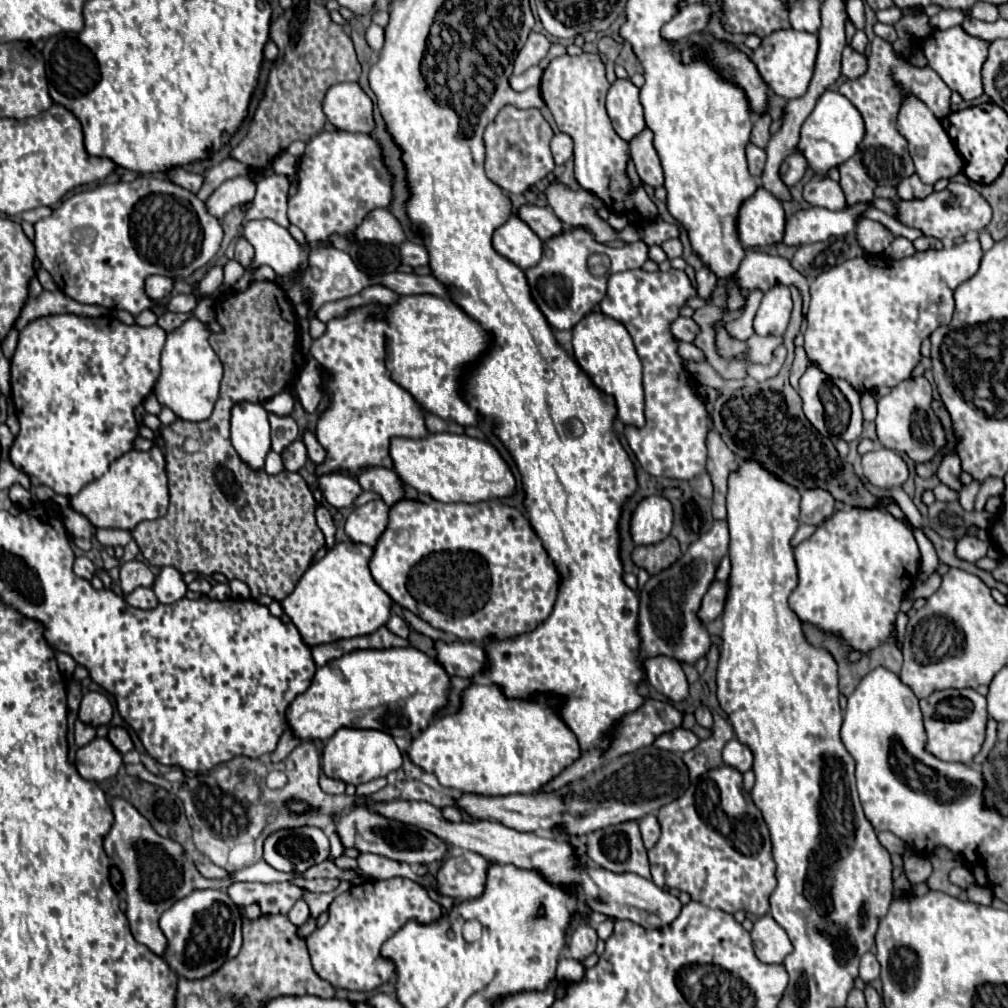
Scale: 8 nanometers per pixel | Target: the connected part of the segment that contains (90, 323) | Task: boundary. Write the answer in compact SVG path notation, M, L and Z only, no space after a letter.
M57 314L57 316L45 316L45 318L37 318L31 324L27 324L21 334L19 334L19 344L17 350L11 358L11 398L13 398L13 406L15 406L15 414L19 418L21 424L21 432L15 438L13 446L11 446L11 462L15 468L21 468L21 472L25 472L31 480L31 488L37 484L49 486L51 490L55 490L57 494L63 496L75 496L77 492L81 492L81 488L89 482L93 482L95 478L103 476L109 468L109 464L119 458L121 454L131 450L133 438L139 434L139 426L137 420L133 416L133 410L137 404L141 404L145 400L145 396L153 390L161 366L161 350L165 344L165 330L161 330L157 324L149 326L149 328L141 328L141 326L125 326L123 322L119 322L113 316L103 316L103 318L83 318L83 316L75 316L75 314Z

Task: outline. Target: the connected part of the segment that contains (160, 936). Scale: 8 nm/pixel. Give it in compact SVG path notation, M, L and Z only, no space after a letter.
M115 796L111 800L111 808L113 808L115 820L111 824L111 830L105 836L105 852L123 874L123 888L127 892L127 920L131 924L131 932L135 940L147 946L153 954L161 958L165 958L165 934L159 928L159 918L161 918L161 912L165 912L171 904L189 896L193 890L227 888L231 882L237 882L237 880L247 880L247 882L277 880L269 876L273 868L269 868L267 864L255 864L255 868L247 866L243 870L237 870L231 878L225 878L225 880L207 880L197 872L195 864L187 860L183 846L171 838L159 836L151 828L151 824L133 808L133 804Z

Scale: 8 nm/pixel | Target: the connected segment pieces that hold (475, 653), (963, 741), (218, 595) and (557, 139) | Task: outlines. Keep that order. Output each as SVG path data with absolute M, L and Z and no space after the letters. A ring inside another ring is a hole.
M461 640L437 642L435 646L439 650L437 660L449 676L473 678L475 674L481 674L481 668L485 668L485 650L481 646Z
M971 688L937 692L937 694L921 700L921 712L923 712L923 720L925 720L925 730L927 730L927 750L933 756L937 756L939 760L945 760L945 762L965 762L965 764L969 764L973 760L973 756L979 754L979 750L983 746L983 740L985 740L987 725L987 706L985 706L985 698L981 694L977 694ZM955 698L961 698L961 704L965 708L969 708L969 716L965 716L961 720L939 718L937 716L939 702L955 700Z
M216 583L208 596L214 600L226 600L228 596L231 594L231 589L229 584Z
M557 132L551 140L551 152L555 158L555 164L565 164L573 154L573 140L571 136L565 136L565 132Z

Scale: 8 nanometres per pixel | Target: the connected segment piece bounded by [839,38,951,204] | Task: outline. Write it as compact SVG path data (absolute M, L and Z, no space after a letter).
M875 38L871 44L869 70L857 80L843 82L839 86L839 92L853 102L853 106L861 112L865 120L865 138L859 146L859 152L845 164L839 164L839 186L845 192L847 204L869 204L875 198L873 192L877 186L899 186L903 178L915 174L915 166L907 150L907 140L897 130L897 112L901 110L905 94L917 96L929 106L935 118L943 120L951 112L951 90L937 76L937 72L933 72L933 68L913 66L903 56L899 56L889 42L885 42L883 38Z

